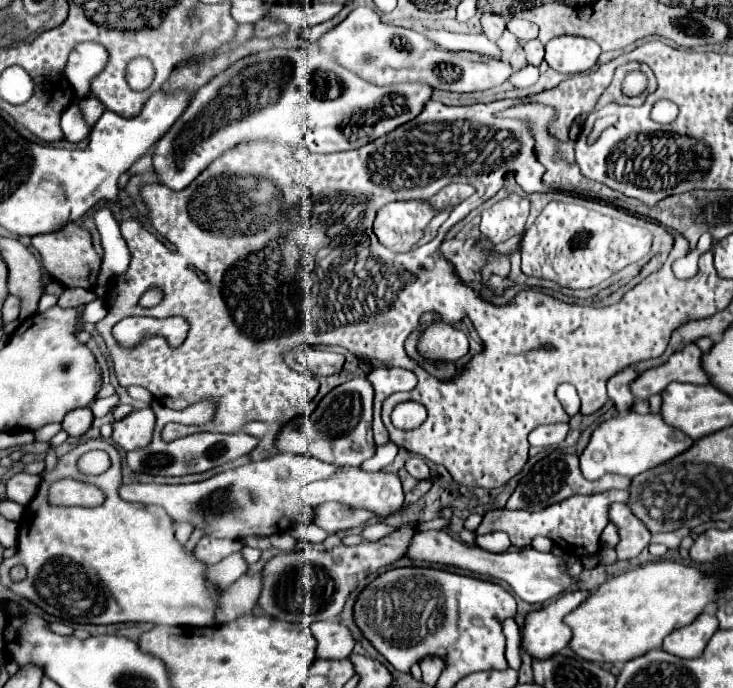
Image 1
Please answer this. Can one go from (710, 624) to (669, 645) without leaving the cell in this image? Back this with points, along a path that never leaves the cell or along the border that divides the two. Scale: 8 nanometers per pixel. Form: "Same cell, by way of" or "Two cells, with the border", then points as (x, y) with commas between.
Same cell, by way of (700, 632), (673, 646)

